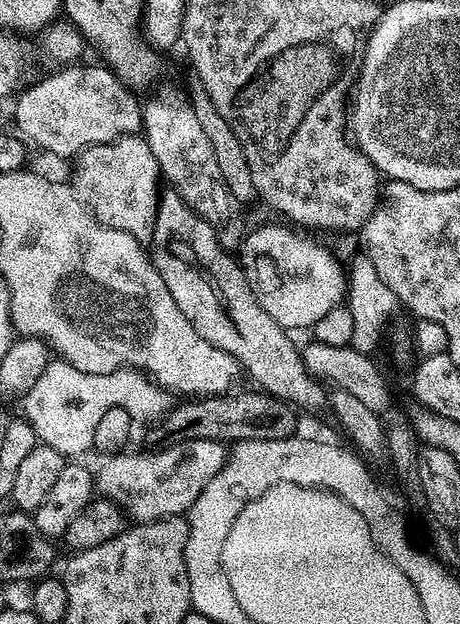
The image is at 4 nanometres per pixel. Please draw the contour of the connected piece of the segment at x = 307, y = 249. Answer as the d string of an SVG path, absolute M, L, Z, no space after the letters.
M288 224L263 225L259 229L250 228L243 238L239 249L241 268L244 269L263 311L275 319L287 331L293 329L312 330L313 325L331 311L331 307L342 304L347 297L347 269L337 262L337 257L325 245L304 237L304 232Z

